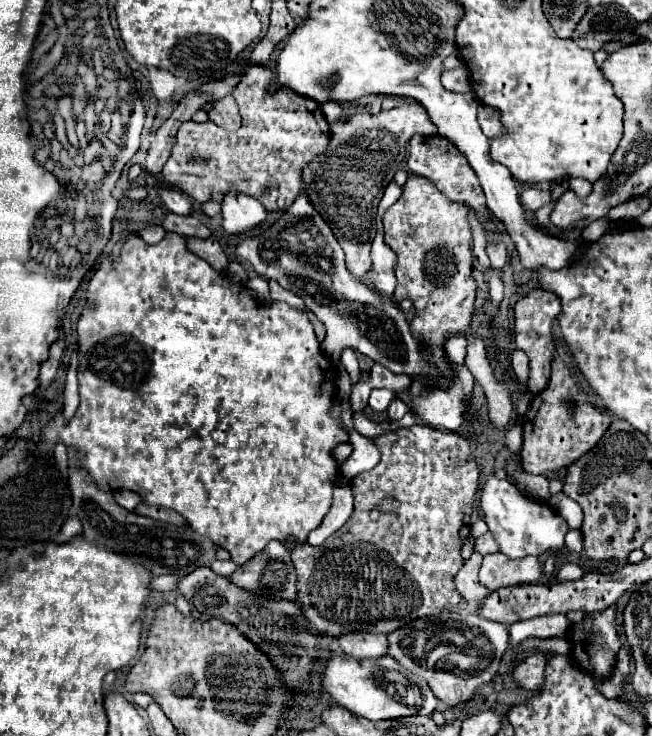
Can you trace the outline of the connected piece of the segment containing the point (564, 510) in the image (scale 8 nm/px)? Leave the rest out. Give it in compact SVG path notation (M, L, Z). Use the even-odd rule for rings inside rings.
M559 492L559 494L551 496L549 504L559 512L559 516L565 518L569 528L581 528L581 524L583 524L583 508L575 500L571 500L567 494Z

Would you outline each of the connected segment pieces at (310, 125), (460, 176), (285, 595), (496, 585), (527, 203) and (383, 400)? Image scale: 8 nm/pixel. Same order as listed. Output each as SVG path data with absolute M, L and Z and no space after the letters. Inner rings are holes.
M251 66L241 82L235 86L233 94L239 104L239 112L243 116L243 124L237 132L223 132L223 128L211 126L193 126L193 120L185 122L177 132L177 142L173 146L171 158L163 166L163 178L175 190L179 188L183 194L193 198L199 204L205 202L221 202L225 194L235 186L237 192L249 194L259 200L269 212L285 210L293 204L299 192L305 188L303 168L319 154L323 154L329 146L329 124L319 108L319 104L307 96L301 96L289 88L279 88L271 92L267 86L275 80L275 72L265 66Z
M413 136L409 140L409 158L407 158L407 168L411 174L417 176L425 176L429 178L445 196L449 196L451 200L461 200L463 204L469 206L469 210L475 214L475 218L481 222L481 226L485 228L485 232L489 236L497 234L499 230L499 220L491 214L491 210L487 208L485 202L485 194L483 188L473 172L473 168L469 166L467 158L443 136Z
M277 540L269 542L263 552L239 566L231 582L247 592L277 600L295 600L297 596L297 578L289 550Z
M503 552L487 554L479 570L479 582L491 592L507 586L535 584L539 578L541 578L541 564L535 556L511 560Z
M525 188L521 192L521 206L527 212L535 212L535 210L539 210L541 206L545 206L549 202L551 202L551 194L549 192L541 192L537 188Z
M371 390L371 398L369 398L369 406L373 408L373 410L377 410L377 412L383 412L383 410L387 410L387 406L389 406L389 402L393 400L395 396L393 396L393 392L389 392L389 390Z

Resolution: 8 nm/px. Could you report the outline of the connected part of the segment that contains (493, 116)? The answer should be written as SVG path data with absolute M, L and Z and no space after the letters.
M481 104L479 106L479 112L477 112L477 120L483 133L489 139L501 136L505 132L499 112L495 108L491 108L491 106Z

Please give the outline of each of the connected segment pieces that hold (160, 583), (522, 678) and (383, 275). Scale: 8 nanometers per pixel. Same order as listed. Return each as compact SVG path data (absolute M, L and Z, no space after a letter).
M167 574L167 576L155 576L151 578L151 590L161 590L161 592L167 592L167 590L175 590L175 582L177 578Z
M535 654L515 666L513 678L519 686L523 686L527 690L539 690L543 684L543 672L545 672L545 656Z
M379 226L377 230L377 236L373 238L373 246L371 246L371 260L373 260L373 266L369 270L369 278L371 278L371 284L377 288L377 292L385 298L391 298L393 296L393 290L395 290L395 272L393 272L393 266L395 266L395 254L391 252L391 248L383 242L383 228Z

